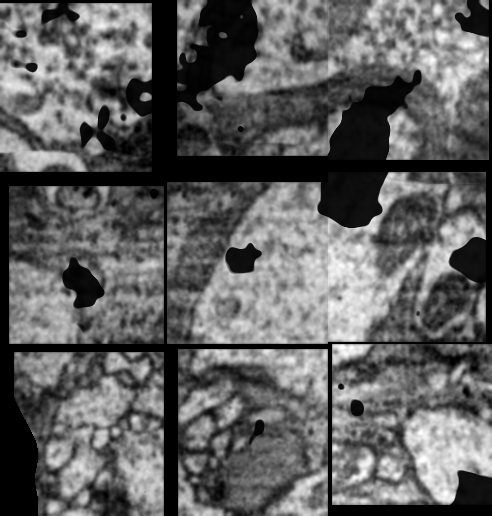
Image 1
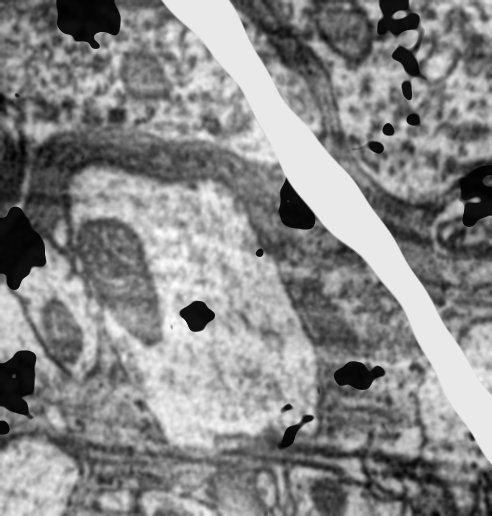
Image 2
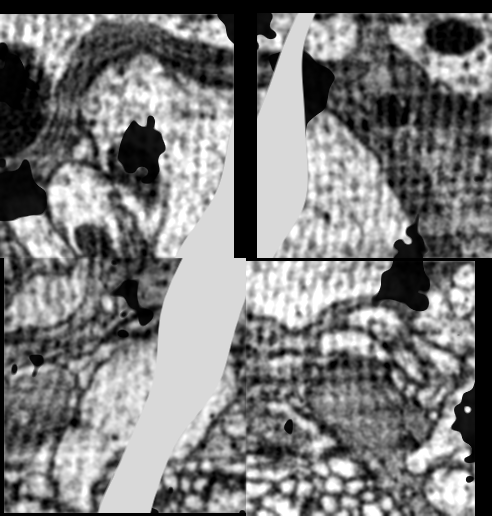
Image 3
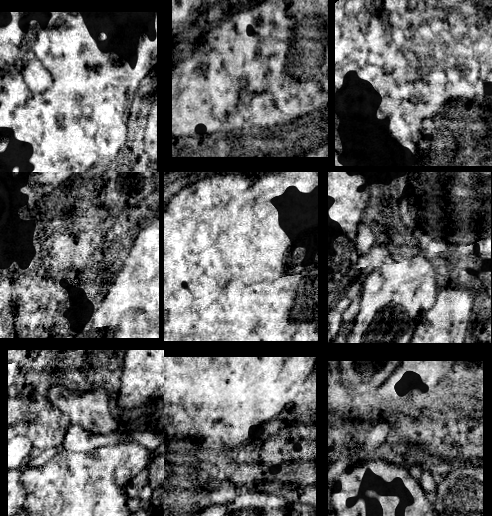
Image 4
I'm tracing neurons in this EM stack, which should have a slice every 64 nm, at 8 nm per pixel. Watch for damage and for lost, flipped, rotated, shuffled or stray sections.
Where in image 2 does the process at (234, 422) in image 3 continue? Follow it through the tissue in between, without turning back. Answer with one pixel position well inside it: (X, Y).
(121, 500)

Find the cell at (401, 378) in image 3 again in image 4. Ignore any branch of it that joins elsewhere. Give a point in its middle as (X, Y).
(158, 471)

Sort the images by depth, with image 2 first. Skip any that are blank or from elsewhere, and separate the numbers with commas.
2, 4, 1, 3

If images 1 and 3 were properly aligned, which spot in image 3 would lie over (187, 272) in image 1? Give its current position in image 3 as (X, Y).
(432, 215)

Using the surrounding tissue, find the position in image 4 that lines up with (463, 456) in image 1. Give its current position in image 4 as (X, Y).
(387, 506)

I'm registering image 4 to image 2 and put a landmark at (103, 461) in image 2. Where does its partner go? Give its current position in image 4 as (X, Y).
(311, 481)

